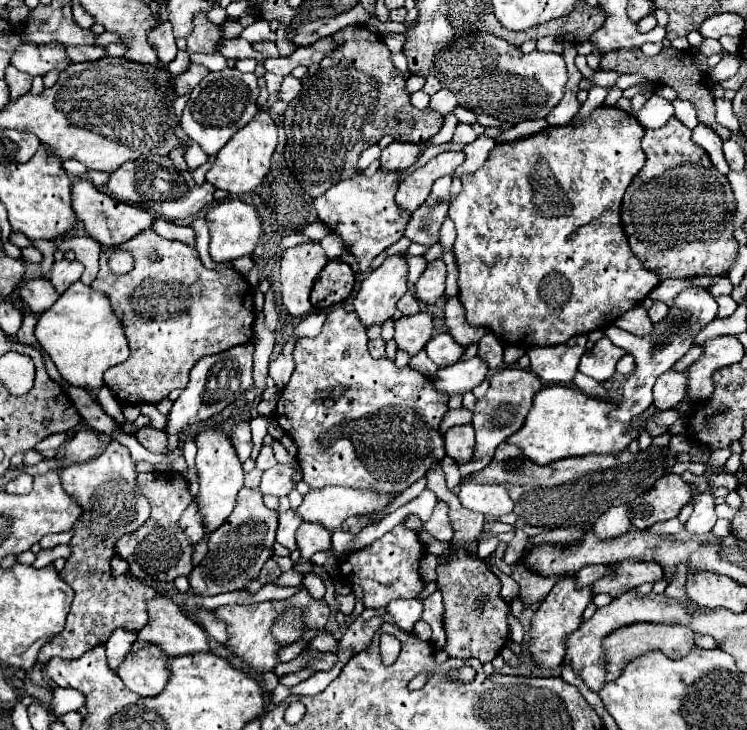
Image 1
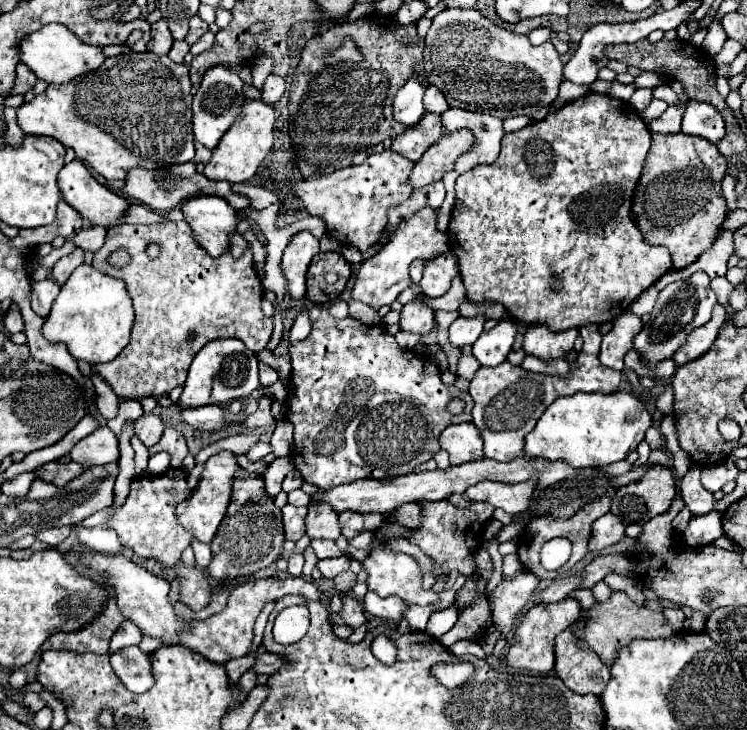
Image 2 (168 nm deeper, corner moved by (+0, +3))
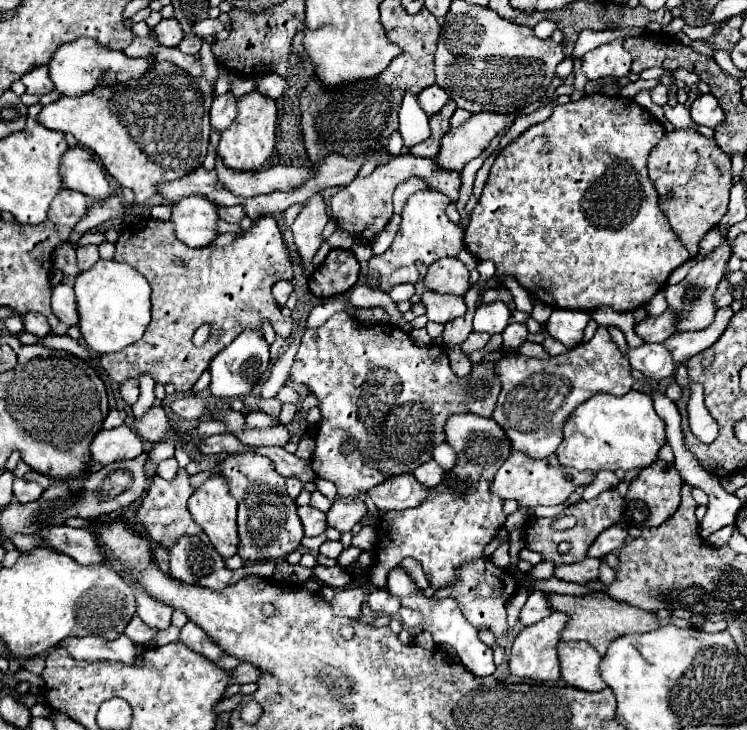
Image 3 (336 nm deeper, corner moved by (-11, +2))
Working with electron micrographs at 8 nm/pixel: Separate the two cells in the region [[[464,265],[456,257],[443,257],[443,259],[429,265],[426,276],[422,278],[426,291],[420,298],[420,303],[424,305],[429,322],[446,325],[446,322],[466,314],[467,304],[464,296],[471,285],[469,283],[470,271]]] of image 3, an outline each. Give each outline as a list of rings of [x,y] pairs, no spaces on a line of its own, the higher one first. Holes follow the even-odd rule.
[[[443,257],[429,265],[422,283],[428,291],[437,294],[465,296],[471,285],[470,271],[464,265],[456,257]]]
[[[424,291],[420,303],[424,305],[425,314],[429,322],[445,324],[467,312],[464,296],[443,295],[437,292]]]

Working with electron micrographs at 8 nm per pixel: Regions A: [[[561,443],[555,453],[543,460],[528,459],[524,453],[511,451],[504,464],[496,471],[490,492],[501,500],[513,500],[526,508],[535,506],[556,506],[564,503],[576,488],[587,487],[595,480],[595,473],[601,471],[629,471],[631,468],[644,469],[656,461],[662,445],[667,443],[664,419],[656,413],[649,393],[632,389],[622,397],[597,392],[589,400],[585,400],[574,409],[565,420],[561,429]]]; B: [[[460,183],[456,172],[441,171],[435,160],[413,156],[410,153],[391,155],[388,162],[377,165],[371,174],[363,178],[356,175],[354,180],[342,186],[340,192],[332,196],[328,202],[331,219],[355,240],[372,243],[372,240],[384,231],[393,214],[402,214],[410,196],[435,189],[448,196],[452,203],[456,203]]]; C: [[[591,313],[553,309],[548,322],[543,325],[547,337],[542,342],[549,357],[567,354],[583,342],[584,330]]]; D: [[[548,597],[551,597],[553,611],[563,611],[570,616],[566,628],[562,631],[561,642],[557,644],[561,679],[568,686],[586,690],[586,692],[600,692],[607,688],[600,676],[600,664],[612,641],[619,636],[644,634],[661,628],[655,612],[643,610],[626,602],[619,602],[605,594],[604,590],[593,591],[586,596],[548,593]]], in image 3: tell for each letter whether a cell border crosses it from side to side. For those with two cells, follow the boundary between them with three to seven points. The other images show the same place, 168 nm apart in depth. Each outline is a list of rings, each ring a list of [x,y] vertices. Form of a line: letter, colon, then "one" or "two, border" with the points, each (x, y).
A: two, border (555, 452), (557, 459), (563, 465), (573, 467), (576, 470), (589, 470), (594, 473)
B: two, border (433, 188), (419, 177), (405, 179), (392, 194), (394, 213)
C: two, border (547, 336), (550, 335), (561, 341), (570, 349)
D: two, border (561, 640), (587, 641), (603, 656)

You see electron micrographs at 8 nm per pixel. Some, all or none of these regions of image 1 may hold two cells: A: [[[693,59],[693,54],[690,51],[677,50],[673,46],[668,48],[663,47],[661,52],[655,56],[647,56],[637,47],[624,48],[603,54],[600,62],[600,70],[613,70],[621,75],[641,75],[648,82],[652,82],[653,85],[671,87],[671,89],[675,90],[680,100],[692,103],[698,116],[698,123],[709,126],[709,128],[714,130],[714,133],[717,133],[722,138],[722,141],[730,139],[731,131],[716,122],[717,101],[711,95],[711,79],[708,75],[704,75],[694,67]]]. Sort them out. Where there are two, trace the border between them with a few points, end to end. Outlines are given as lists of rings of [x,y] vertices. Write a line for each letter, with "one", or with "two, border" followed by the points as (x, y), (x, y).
A: one

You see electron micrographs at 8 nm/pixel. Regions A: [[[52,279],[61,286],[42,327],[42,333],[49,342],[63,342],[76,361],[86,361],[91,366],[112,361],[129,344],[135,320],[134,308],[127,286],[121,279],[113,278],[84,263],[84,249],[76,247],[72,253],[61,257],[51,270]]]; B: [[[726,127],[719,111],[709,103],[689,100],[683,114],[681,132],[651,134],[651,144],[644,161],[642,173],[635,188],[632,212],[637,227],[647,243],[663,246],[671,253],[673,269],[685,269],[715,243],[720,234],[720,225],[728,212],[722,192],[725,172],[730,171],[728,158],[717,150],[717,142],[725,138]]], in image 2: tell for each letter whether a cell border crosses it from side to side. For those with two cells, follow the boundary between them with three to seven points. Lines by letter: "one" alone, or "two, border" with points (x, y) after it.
A: two, border (83, 263), (71, 274), (61, 286)
B: two, border (681, 132), (697, 134), (715, 144)

